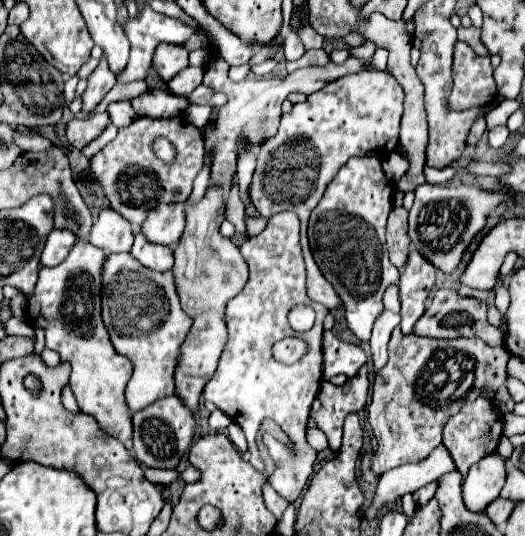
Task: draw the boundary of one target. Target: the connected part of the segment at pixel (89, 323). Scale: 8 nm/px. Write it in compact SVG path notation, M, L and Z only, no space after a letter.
M79 240L61 264L53 268L43 266L27 314L33 326L45 330L45 346L59 352L61 360L71 362L71 390L79 408L91 414L103 430L111 432L111 436L119 438L131 450L133 414L125 402L125 388L133 376L133 362L115 352L101 320L99 270L103 258L103 250L89 240Z

